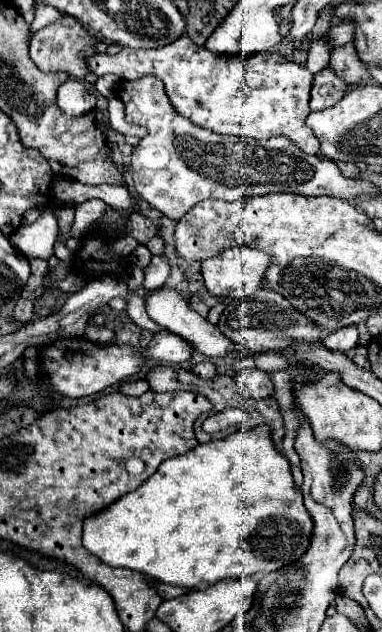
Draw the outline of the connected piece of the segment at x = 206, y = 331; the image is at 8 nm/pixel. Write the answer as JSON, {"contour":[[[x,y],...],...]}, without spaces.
{"contour":[[[157,287],[157,289],[151,289],[147,291],[147,295],[143,297],[145,299],[145,309],[147,309],[147,315],[149,319],[153,319],[157,325],[161,325],[163,329],[169,329],[177,335],[181,335],[185,341],[189,341],[199,353],[207,355],[207,357],[223,357],[227,355],[229,347],[231,347],[231,341],[215,327],[211,325],[207,319],[203,319],[199,313],[195,313],[189,303],[173,289],[173,287]]]}

